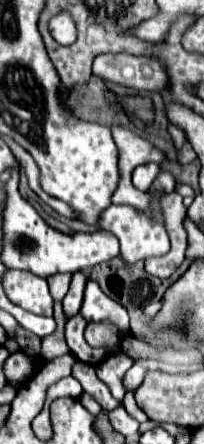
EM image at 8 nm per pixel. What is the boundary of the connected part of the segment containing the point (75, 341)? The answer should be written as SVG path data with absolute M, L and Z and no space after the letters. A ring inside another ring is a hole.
M77 314L67 322L67 346L69 350L77 356L77 360L83 360L87 364L97 364L101 360L105 360L109 354L119 352L121 348L91 348L85 338L83 338L83 330L85 330L87 322Z

